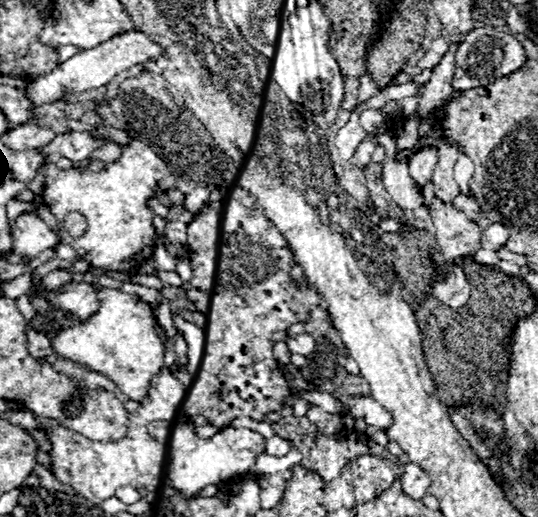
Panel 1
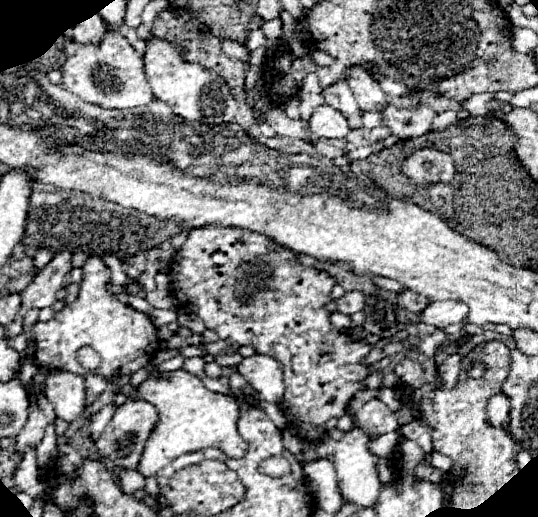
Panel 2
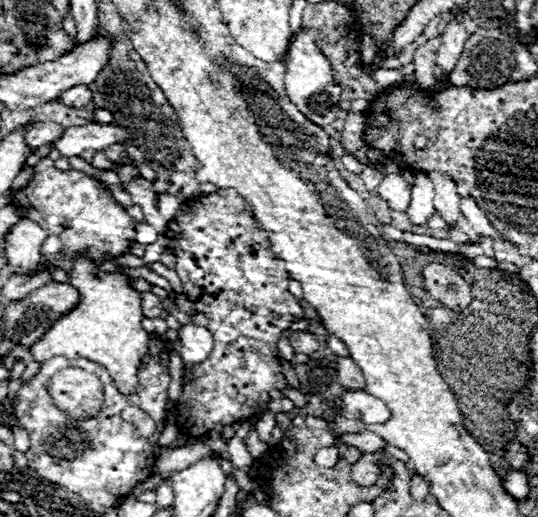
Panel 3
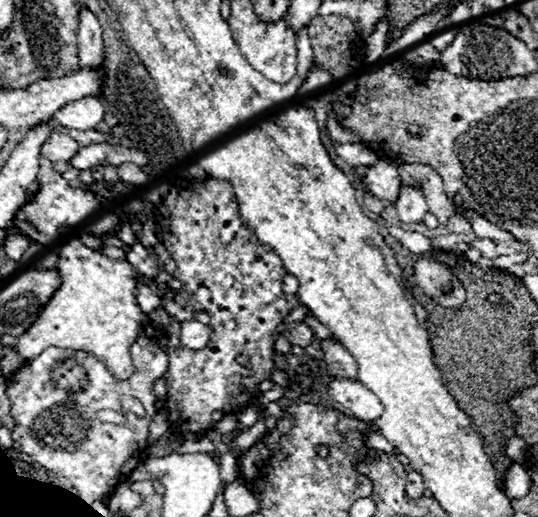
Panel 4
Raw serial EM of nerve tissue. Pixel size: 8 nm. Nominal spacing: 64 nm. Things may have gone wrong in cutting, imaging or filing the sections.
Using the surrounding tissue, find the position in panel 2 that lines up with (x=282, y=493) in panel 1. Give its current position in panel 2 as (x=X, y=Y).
(x=434, y=430)

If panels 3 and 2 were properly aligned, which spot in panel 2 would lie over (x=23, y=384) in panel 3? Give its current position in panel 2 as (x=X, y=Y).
(x=155, y=510)

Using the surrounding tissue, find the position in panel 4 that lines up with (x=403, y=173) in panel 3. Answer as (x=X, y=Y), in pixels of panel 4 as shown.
(x=396, y=161)

